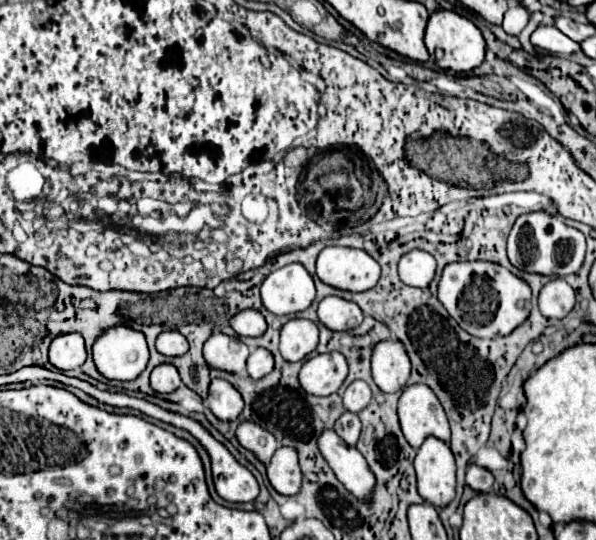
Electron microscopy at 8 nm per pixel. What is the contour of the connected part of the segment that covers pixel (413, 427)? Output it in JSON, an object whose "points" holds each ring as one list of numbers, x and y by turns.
{"points":[[416,383,402,391,398,401,398,417,402,433,414,449,418,449,428,435,444,441,450,439,446,413,428,385]]}

